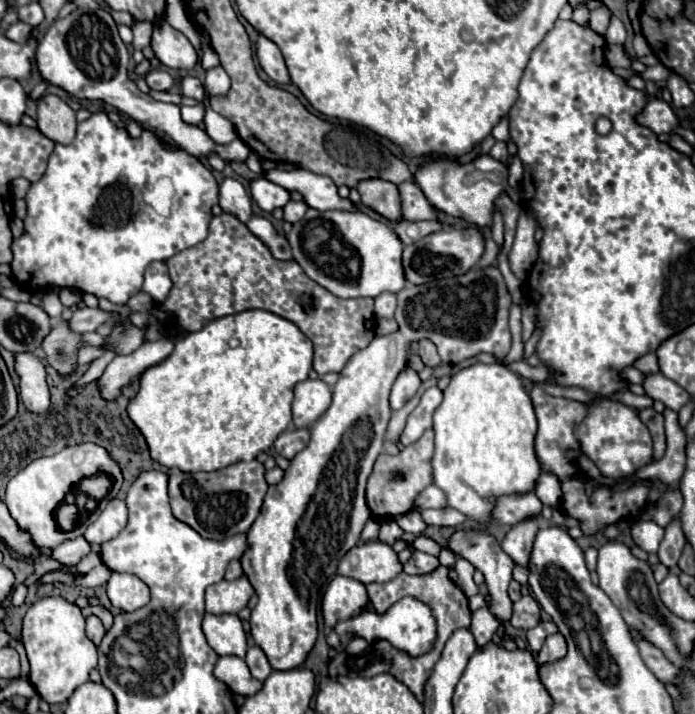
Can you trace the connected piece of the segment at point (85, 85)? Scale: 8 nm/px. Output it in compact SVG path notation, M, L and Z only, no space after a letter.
M83 9L83 11L69 13L65 19L55 19L43 37L35 59L41 77L51 85L65 89L67 93L79 99L99 99L103 103L109 103L117 111L127 113L129 117L139 121L141 125L165 133L181 149L185 149L195 157L207 157L215 153L225 163L245 163L247 155L251 153L251 149L239 137L227 145L215 143L197 125L183 123L179 105L161 103L151 99L147 93L141 93L127 75L127 63L129 63L127 45L121 41L117 33L117 23L113 21L111 13L105 9L99 11Z

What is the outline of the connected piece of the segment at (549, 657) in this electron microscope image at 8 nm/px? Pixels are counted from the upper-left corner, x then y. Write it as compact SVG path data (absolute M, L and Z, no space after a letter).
M553 633L545 639L545 645L541 647L541 651L537 653L537 663L549 663L549 661L557 661L561 657L565 657L567 653L567 645L561 633Z

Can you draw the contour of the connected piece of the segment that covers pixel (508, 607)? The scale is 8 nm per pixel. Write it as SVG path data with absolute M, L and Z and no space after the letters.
M473 529L473 531L457 531L451 539L449 539L449 547L451 551L459 553L461 557L469 559L483 575L485 575L485 583L487 583L487 591L491 597L491 603L487 603L483 596L476 595L468 599L471 611L475 611L481 607L489 607L489 611L499 619L499 621L509 621L511 613L513 613L513 601L507 595L507 587L511 581L511 571L513 571L513 561L511 557L501 549L501 545L483 529Z

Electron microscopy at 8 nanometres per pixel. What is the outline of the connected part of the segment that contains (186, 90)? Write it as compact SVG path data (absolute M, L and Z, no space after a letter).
M185 75L185 77L179 79L179 89L181 89L181 95L193 97L197 101L203 101L207 97L201 81L197 77L191 77L191 75Z

